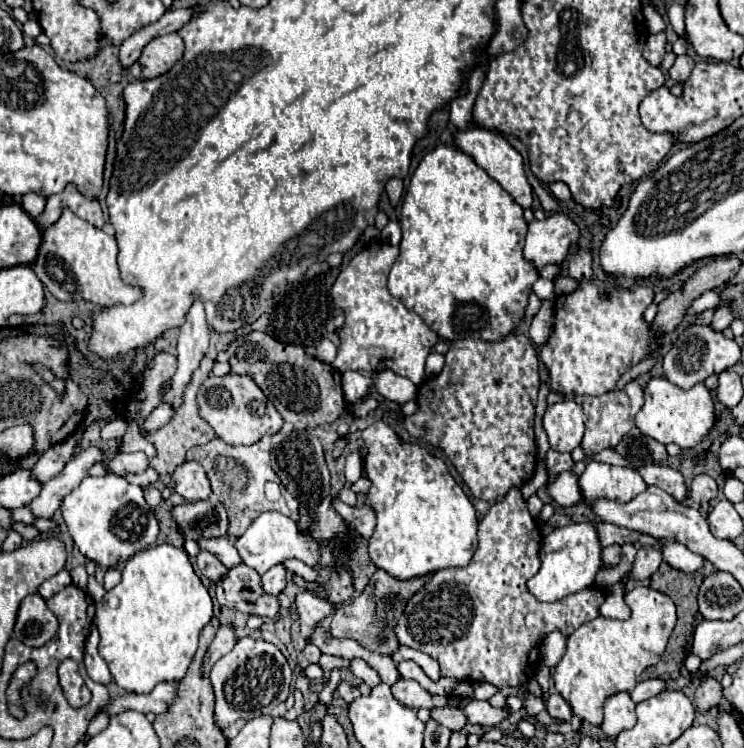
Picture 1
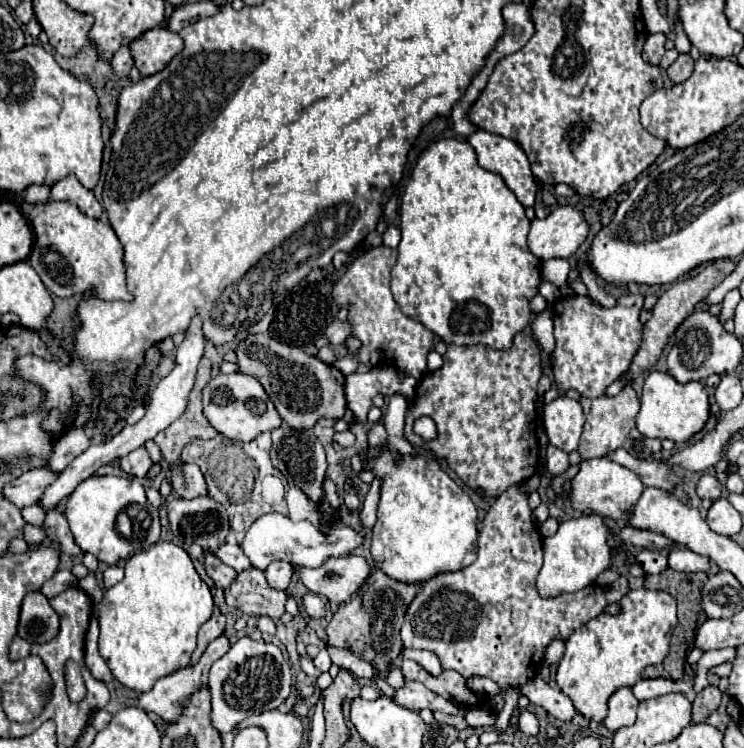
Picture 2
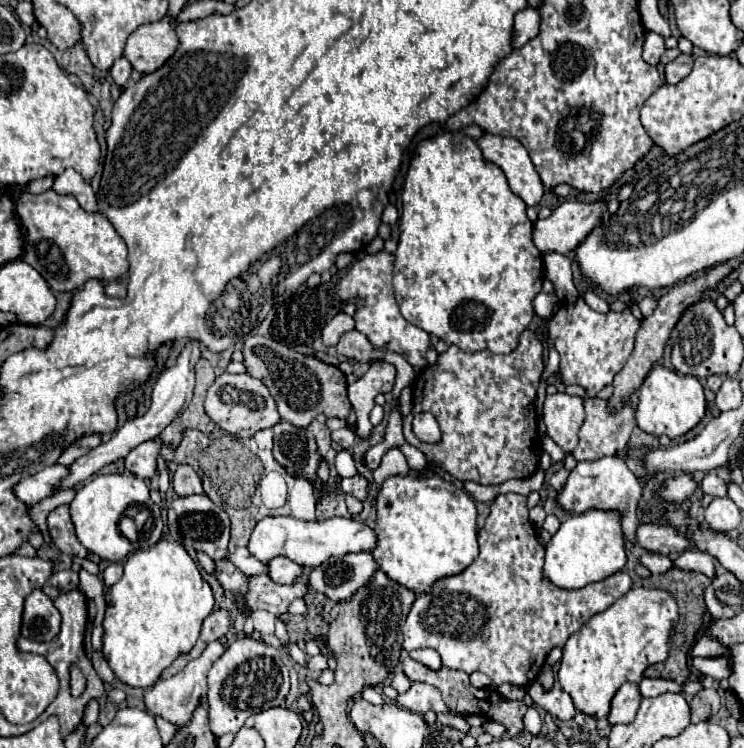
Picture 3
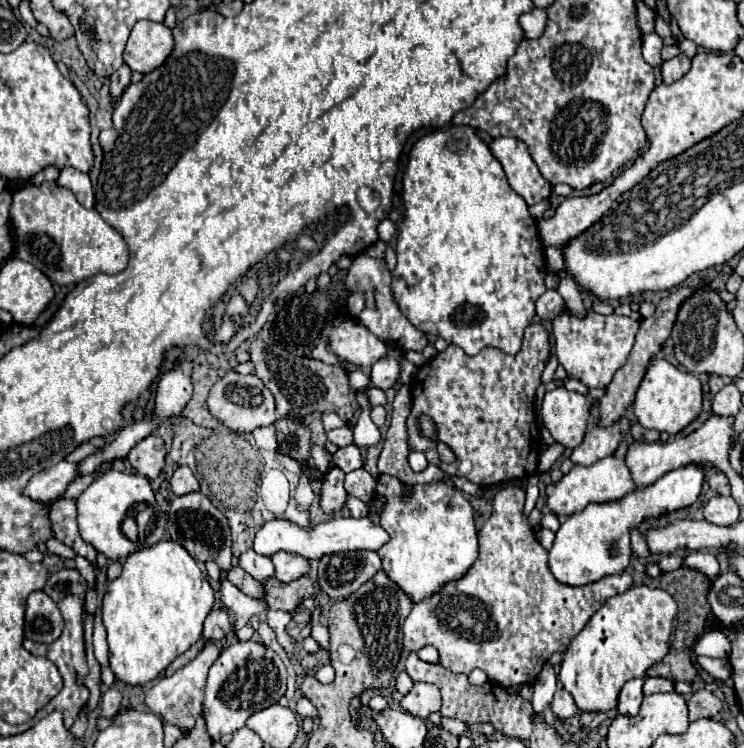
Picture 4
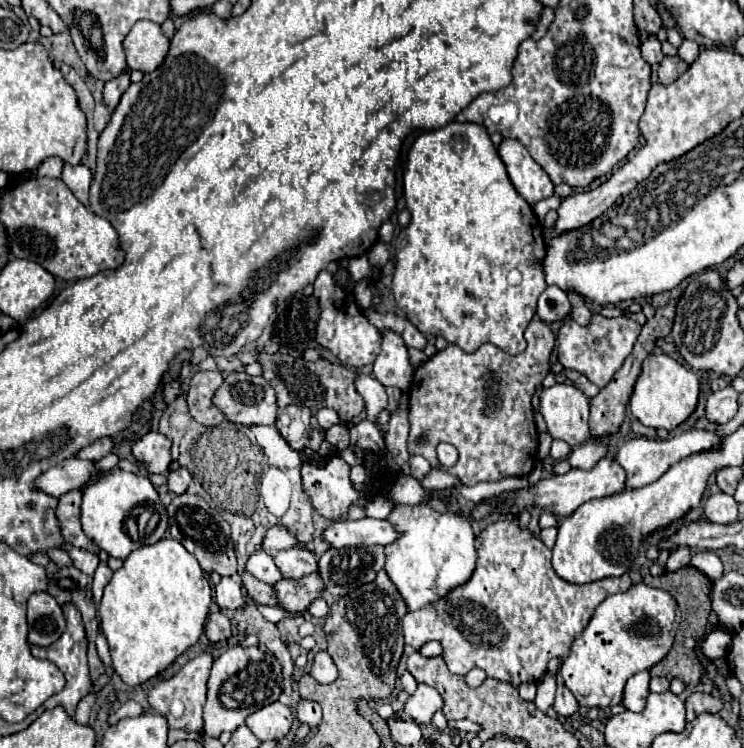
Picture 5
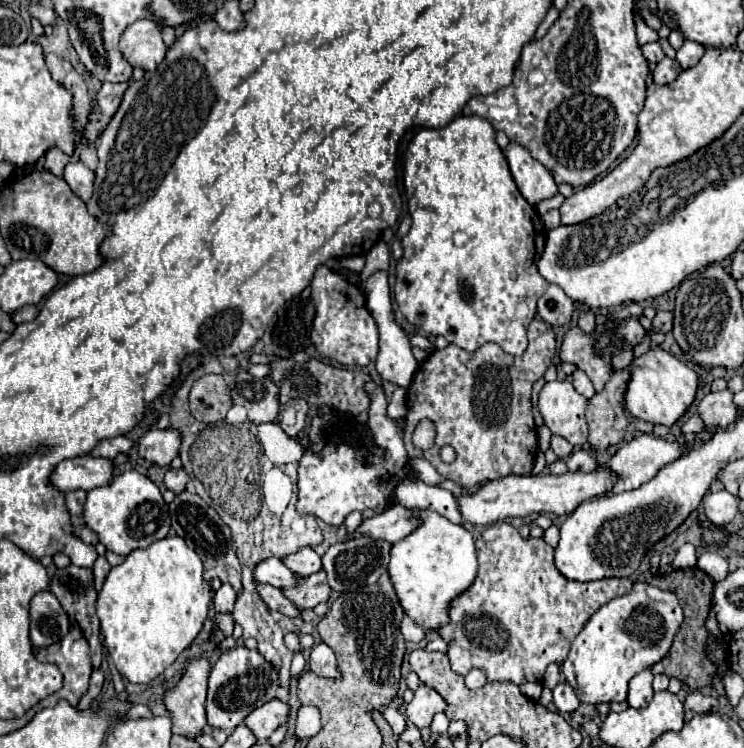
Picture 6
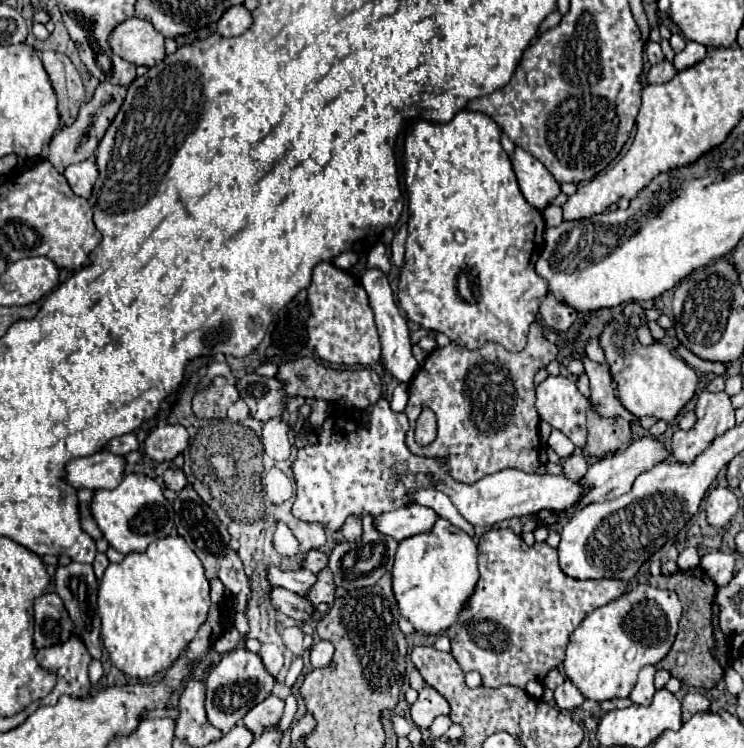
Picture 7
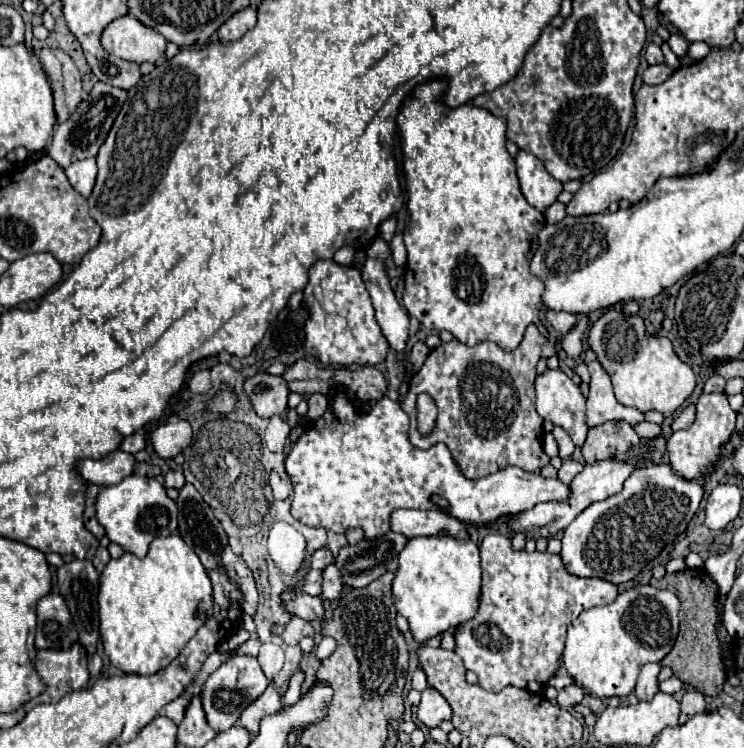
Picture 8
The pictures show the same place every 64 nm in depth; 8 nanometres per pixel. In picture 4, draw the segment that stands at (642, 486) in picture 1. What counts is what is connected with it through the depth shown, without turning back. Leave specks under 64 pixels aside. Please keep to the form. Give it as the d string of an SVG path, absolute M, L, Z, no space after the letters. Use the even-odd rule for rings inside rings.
M606 456L592 466L574 466L564 478L552 486L546 488L548 492L548 508L554 514L576 514L582 512L588 504L606 504L606 502L616 502L622 500L626 494L634 492L638 486L634 484L628 466L624 464L622 458L616 456ZM632 528L632 530L630 530L630 546L632 546L632 550L634 550L638 556L648 556L648 554L650 554L650 550L648 550L648 546L644 544L644 538L642 538L642 534L640 534L638 528Z

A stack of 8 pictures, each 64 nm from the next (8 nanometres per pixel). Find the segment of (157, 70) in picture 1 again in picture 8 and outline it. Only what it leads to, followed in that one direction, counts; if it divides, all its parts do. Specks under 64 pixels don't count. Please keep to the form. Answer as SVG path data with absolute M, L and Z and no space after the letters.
M126 14L120 20L114 20L102 36L104 50L128 60L128 62L150 62L156 64L160 58L164 58L166 40L156 30L148 28L134 16Z

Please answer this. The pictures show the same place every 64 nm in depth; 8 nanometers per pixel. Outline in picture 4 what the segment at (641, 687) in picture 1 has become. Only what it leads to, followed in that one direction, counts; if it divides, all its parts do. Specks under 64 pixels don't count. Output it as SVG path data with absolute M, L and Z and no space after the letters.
M644 678L644 696L672 692L672 690L674 690L674 682L672 680L666 680L666 678Z

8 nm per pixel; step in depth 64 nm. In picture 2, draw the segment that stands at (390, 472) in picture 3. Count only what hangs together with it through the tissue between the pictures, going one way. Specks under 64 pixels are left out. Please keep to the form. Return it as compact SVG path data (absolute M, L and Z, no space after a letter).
M372 480L370 484L370 492L360 508L360 524L362 528L370 530L376 524L376 502L378 502L378 488L380 488L380 480Z

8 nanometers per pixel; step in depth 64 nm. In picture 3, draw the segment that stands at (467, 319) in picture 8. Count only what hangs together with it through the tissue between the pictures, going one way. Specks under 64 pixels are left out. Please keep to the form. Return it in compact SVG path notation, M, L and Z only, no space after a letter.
M446 132L438 138L426 140L418 146L416 156L410 164L404 192L402 192L402 216L400 216L400 238L398 238L398 250L396 250L396 266L394 266L394 296L400 306L402 316L416 324L418 328L426 330L428 334L438 336L446 344L454 344L462 348L464 352L476 352L476 350L490 350L496 354L508 354L516 348L518 336L522 330L528 328L528 324L534 318L532 300L542 290L544 280L544 266L542 266L542 254L532 244L532 222L526 216L526 204L510 190L504 172L490 162L482 160L482 152L476 146L476 142L462 134L462 132Z

